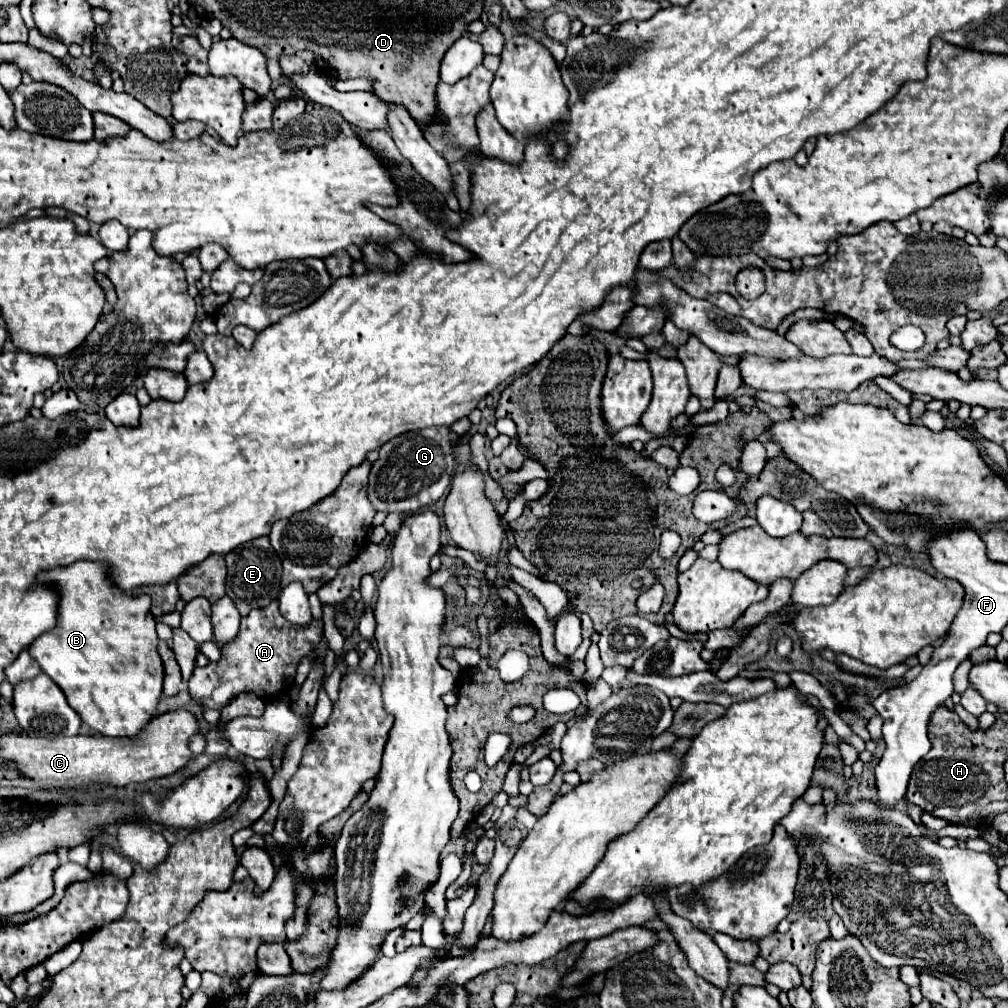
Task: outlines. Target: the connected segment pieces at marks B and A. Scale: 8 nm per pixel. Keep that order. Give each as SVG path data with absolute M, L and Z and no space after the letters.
M76 561L68 567L56 567L52 571L42 571L36 579L44 585L50 583L58 593L58 617L56 625L42 633L30 647L30 655L42 667L42 671L52 677L54 683L64 691L70 707L80 715L80 719L94 731L108 737L136 735L154 717L156 705L162 697L164 667L158 655L156 621L150 613L150 595L128 595L108 577L108 563L102 561Z
M272 601L268 607L256 609L242 619L236 639L222 645L222 659L218 663L208 663L206 667L194 669L188 681L188 691L194 701L210 709L222 709L242 691L252 691L260 697L276 695L276 691L284 691L284 687L294 685L300 659L308 655L320 641L320 619L314 619L310 625L296 627L280 615L278 601Z

